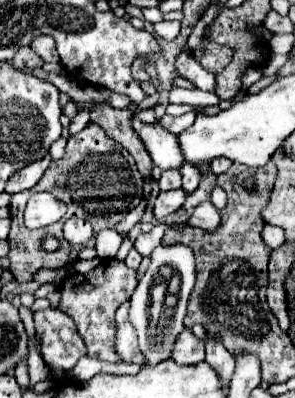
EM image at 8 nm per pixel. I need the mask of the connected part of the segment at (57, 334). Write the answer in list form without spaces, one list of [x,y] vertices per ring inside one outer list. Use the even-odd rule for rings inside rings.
[[[58,308],[34,312],[40,354],[50,370],[72,370],[86,354],[86,346],[76,330],[74,320]]]

